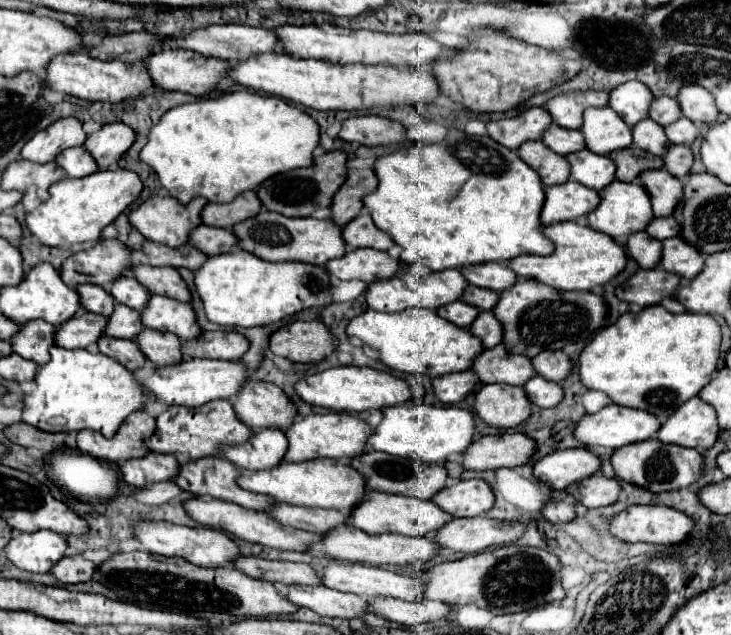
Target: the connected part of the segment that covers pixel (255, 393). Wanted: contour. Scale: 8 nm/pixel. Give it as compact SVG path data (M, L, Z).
M246 382L232 406L236 416L252 430L286 430L298 416L294 402L276 384L268 382Z

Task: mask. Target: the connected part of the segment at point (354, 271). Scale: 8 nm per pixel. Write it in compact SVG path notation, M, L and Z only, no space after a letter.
M360 248L350 250L342 258L330 260L326 264L330 276L340 280L364 280L376 282L392 278L398 270L398 260L394 260L388 252L374 250L374 248Z

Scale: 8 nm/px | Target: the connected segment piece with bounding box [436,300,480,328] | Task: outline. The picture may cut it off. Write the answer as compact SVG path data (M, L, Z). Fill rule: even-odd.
M456 300L456 302L452 302L452 304L446 304L446 306L438 308L436 312L438 312L442 318L450 320L452 324L464 326L464 328L468 328L468 326L476 320L476 316L480 314L480 310L478 310L476 306L466 304L466 302L460 302L460 300Z

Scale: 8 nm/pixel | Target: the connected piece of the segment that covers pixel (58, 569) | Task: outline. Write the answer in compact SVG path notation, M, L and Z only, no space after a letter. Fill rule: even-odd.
M82 554L66 556L62 558L54 568L52 574L62 582L62 584L78 584L78 582L88 582L96 574L96 564L86 560Z

